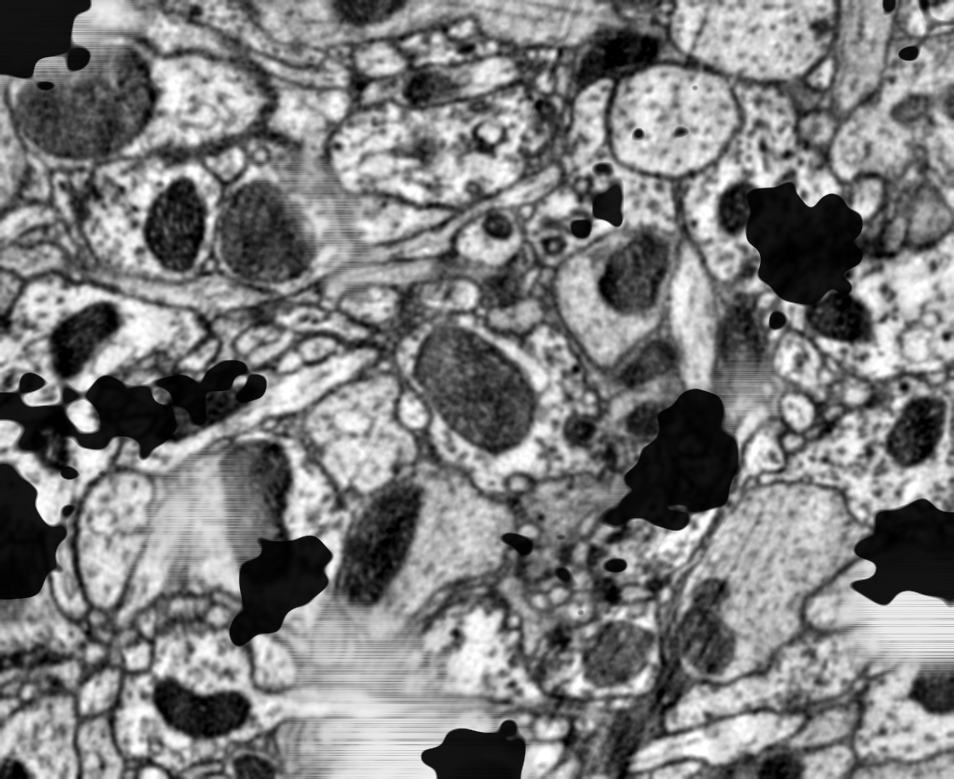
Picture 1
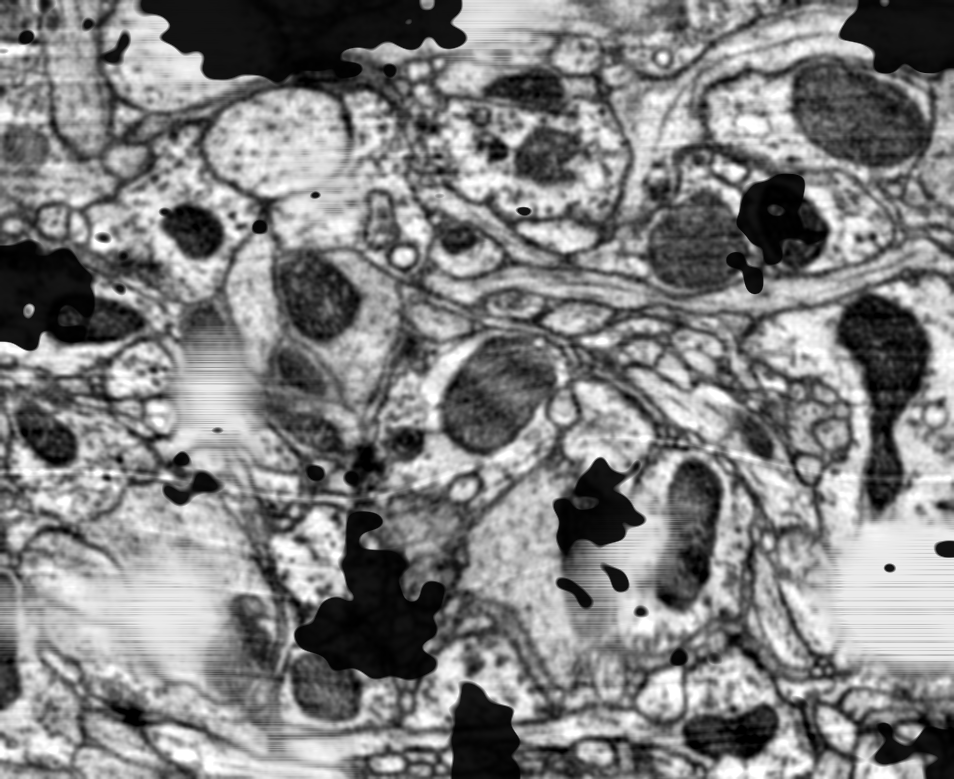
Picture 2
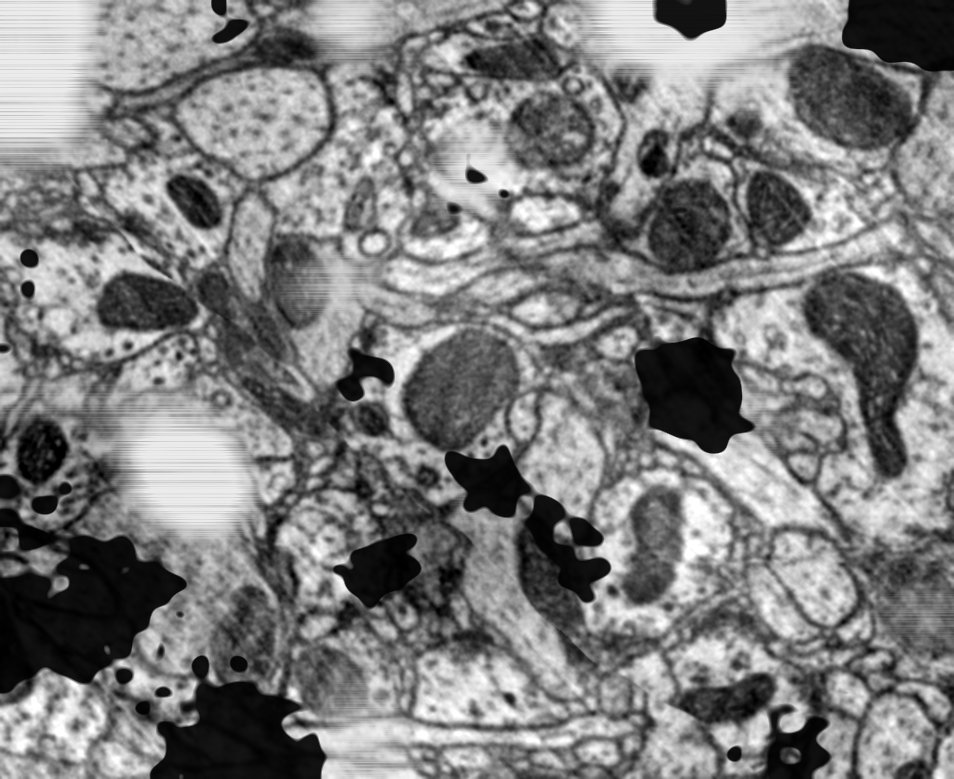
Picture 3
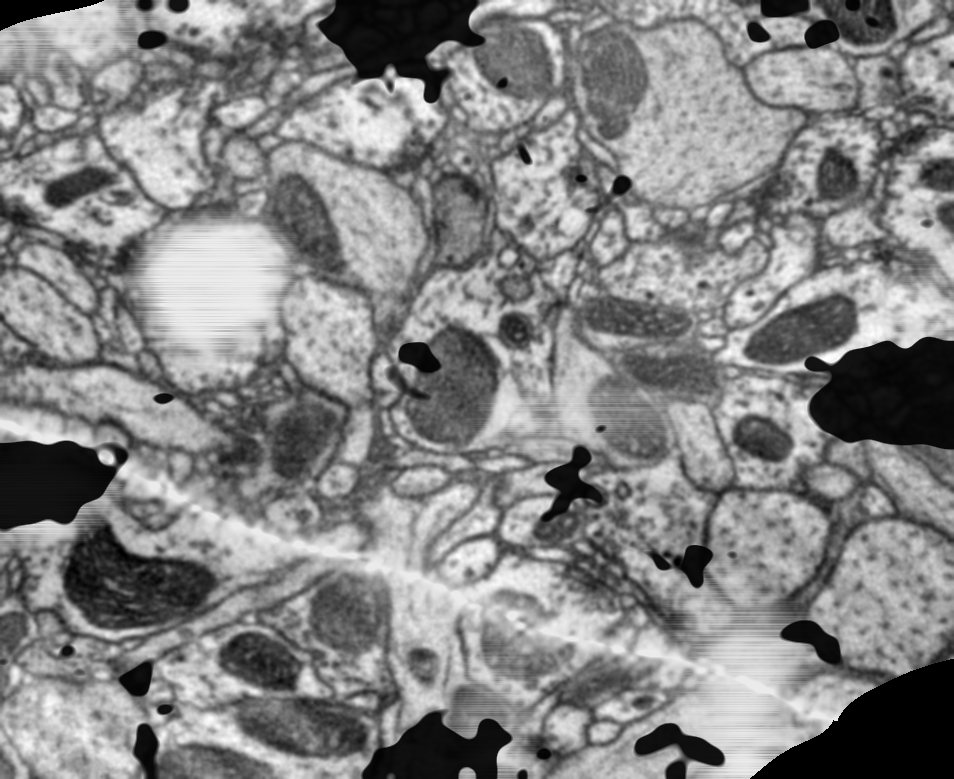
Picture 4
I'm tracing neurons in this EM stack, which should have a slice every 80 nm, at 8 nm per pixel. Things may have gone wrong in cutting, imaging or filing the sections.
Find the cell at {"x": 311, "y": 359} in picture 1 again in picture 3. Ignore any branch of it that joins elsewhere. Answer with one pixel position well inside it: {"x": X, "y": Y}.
{"x": 618, "y": 342}

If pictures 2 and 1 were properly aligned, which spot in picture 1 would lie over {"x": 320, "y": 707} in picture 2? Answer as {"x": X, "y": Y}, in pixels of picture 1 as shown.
{"x": 620, "y": 679}

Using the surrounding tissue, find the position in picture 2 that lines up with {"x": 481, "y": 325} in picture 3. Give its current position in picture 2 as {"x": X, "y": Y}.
{"x": 510, "y": 333}

